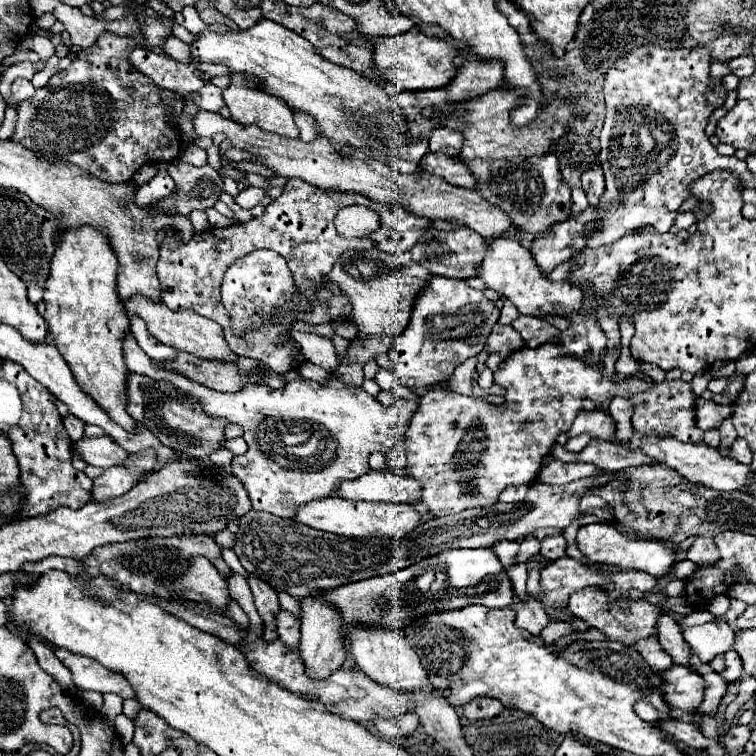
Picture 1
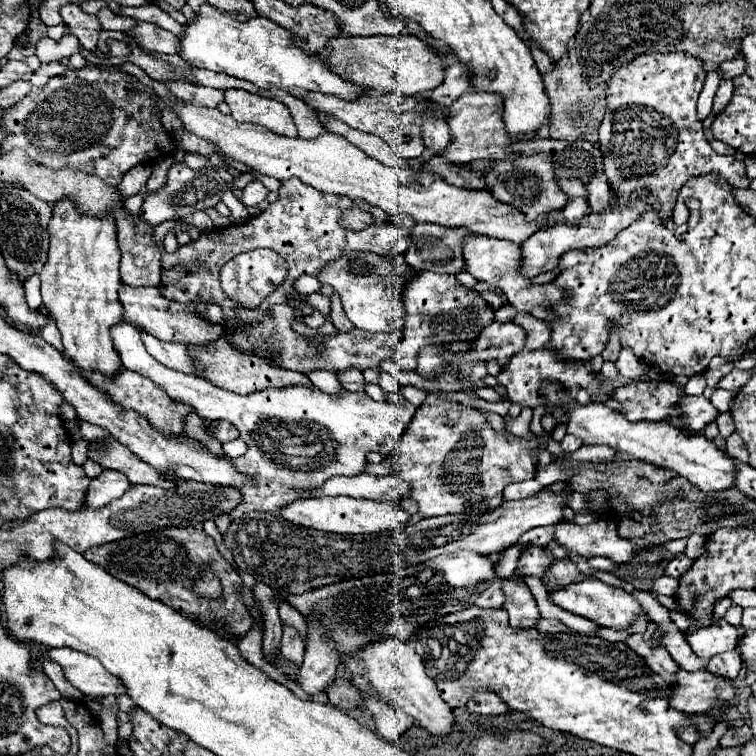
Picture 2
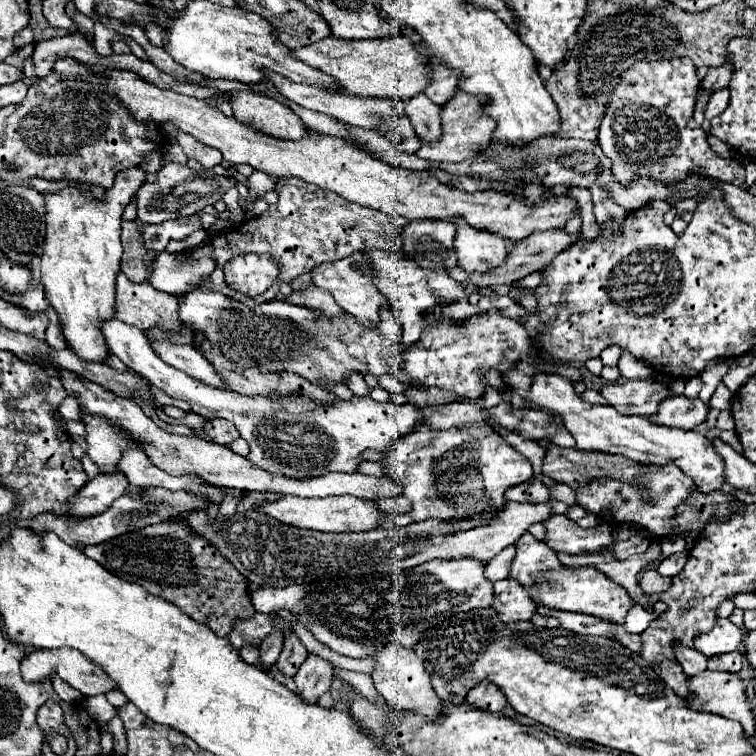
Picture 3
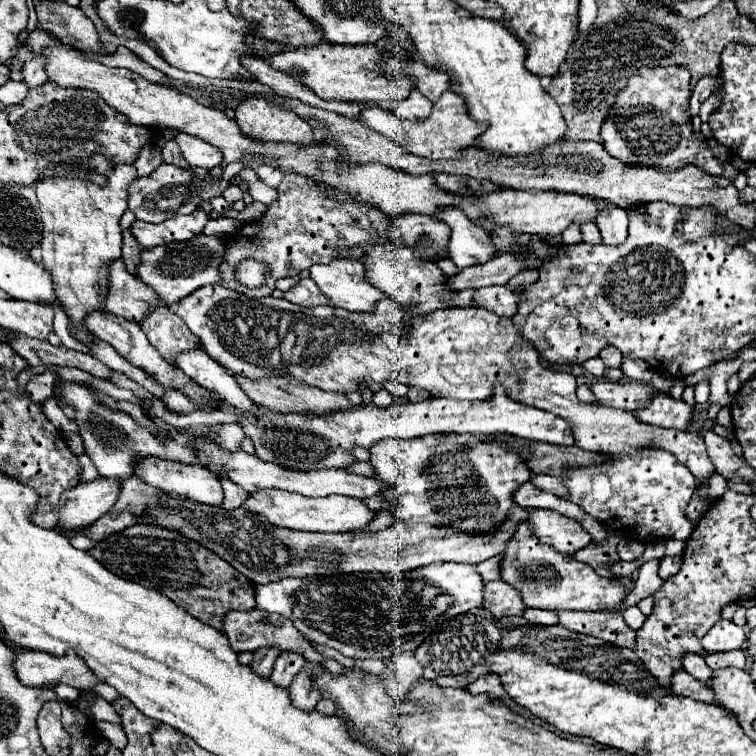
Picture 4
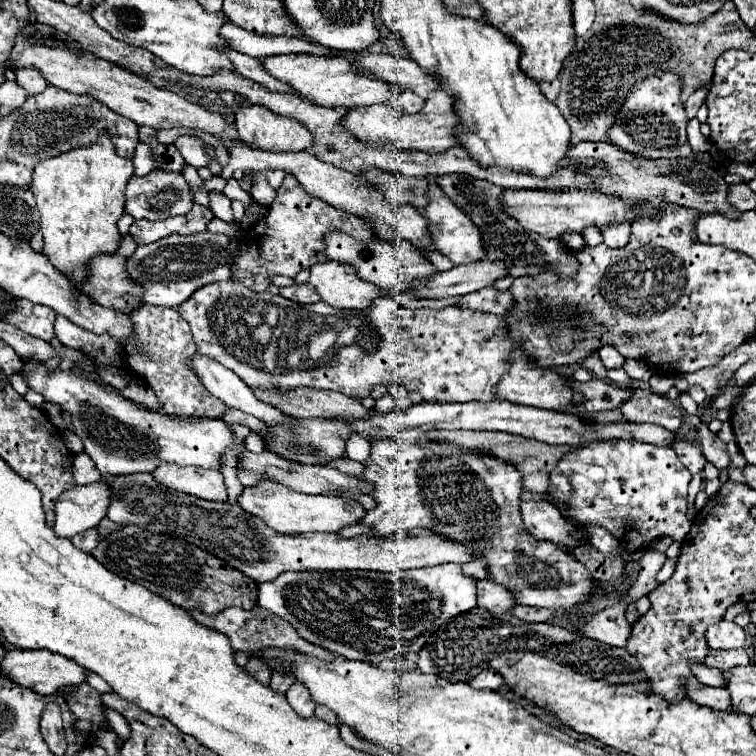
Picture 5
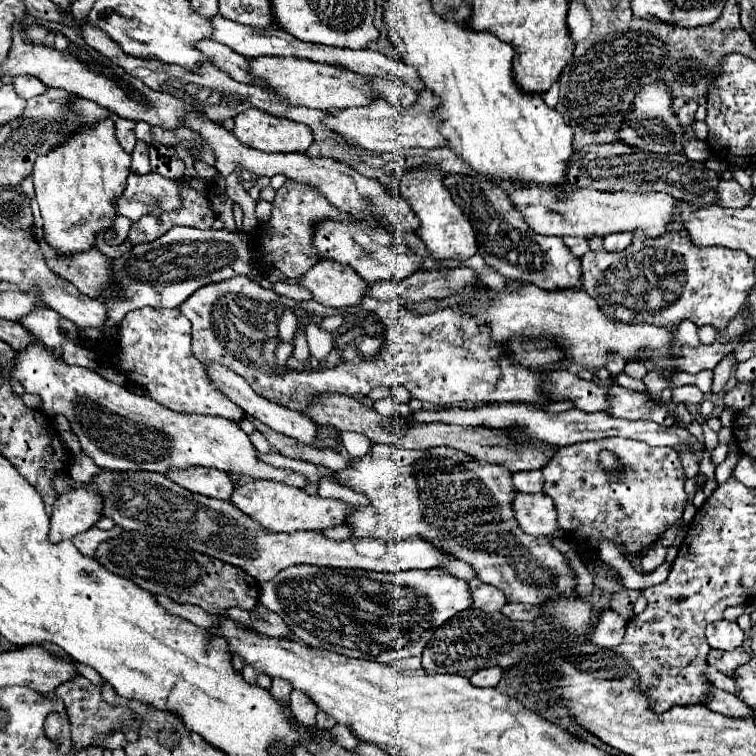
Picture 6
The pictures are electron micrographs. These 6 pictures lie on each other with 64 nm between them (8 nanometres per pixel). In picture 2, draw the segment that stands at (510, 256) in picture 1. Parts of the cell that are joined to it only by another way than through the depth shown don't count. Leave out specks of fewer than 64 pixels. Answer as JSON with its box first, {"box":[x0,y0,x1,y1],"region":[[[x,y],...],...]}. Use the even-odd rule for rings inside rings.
{"box":[462,234,564,312],"region":[[[466,234],[462,242],[462,256],[466,270],[480,282],[488,282],[490,286],[496,286],[504,290],[508,302],[520,310],[520,312],[530,312],[536,304],[550,308],[554,302],[558,302],[564,294],[560,292],[558,286],[554,284],[544,284],[544,286],[532,286],[528,278],[518,274],[520,268],[520,246],[510,240],[500,240],[492,236],[480,236],[480,234]]]}

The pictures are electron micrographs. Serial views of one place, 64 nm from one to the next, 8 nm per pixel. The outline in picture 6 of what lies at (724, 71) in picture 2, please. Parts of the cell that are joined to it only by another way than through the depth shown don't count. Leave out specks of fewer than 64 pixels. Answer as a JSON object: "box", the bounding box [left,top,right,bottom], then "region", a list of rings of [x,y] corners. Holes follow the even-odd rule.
{"box":[676,100,698,132],"region":[[[694,100],[694,102],[688,102],[688,104],[684,104],[684,106],[678,110],[676,118],[680,120],[682,132],[686,132],[686,130],[688,130],[688,126],[694,122],[694,112],[696,112],[696,108],[698,108],[698,102]]]}

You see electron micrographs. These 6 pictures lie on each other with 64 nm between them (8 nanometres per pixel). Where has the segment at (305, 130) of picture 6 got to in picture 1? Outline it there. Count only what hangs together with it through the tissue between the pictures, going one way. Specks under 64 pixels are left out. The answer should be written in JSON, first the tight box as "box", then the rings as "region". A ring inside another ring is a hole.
{"box":[222,74,298,138],"region":[[[232,74],[230,86],[222,92],[226,106],[230,108],[232,120],[240,122],[240,124],[256,124],[262,130],[280,134],[280,136],[288,136],[288,138],[296,138],[298,136],[298,128],[292,120],[292,110],[276,96],[268,96],[264,94],[264,90],[260,88],[258,80],[246,74]]]}

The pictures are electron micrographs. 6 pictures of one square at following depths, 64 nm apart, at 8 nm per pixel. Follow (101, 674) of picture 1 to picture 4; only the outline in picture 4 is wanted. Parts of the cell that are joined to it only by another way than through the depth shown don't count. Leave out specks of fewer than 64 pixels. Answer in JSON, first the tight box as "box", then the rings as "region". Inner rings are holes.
{"box":[14,652,98,690],"region":[[[18,652],[14,658],[14,668],[18,680],[30,688],[54,688],[56,684],[68,684],[78,690],[92,690],[92,684],[98,682],[96,674],[88,670],[88,666],[82,664],[82,660],[74,652],[68,652],[66,656],[60,658],[48,656],[48,652]]]}

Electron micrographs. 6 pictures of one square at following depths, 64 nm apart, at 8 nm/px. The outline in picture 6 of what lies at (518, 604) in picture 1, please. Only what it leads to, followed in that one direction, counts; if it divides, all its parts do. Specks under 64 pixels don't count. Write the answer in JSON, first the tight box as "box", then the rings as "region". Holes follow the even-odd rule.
{"box":[468,578,506,612],"region":[[[472,578],[468,584],[472,592],[472,608],[480,608],[484,612],[498,612],[506,604],[506,598],[498,588],[488,586],[478,578]]]}

